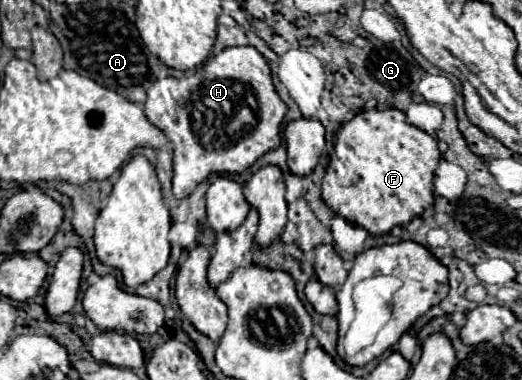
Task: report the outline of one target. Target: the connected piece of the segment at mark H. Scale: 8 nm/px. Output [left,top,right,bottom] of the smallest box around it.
[144,46,288,198]

